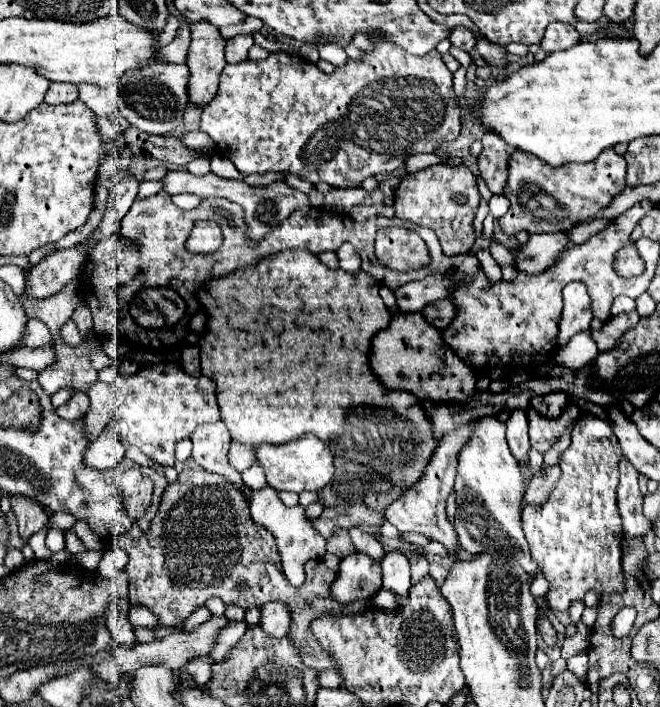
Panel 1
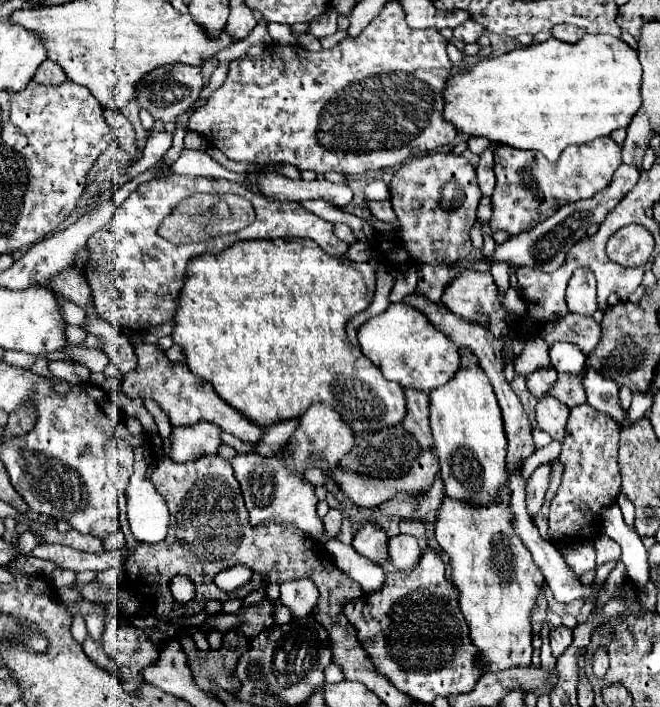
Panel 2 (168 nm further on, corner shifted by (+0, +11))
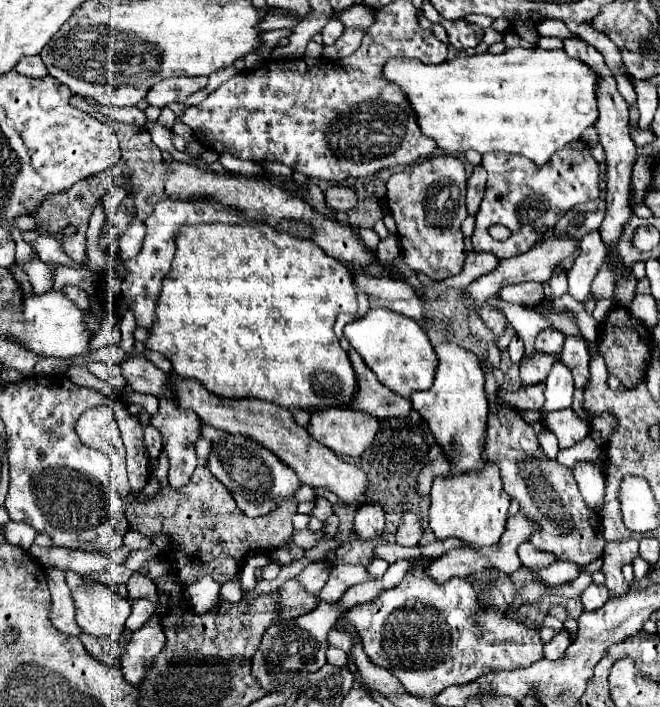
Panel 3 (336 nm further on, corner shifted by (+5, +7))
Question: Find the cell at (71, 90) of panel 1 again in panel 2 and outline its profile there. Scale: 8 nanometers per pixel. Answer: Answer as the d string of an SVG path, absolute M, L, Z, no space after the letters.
M45 60L37 68L33 80L37 80L39 84L61 84L61 82L67 80L67 76L65 76L65 72L63 72L63 68L59 64L55 64L51 60Z

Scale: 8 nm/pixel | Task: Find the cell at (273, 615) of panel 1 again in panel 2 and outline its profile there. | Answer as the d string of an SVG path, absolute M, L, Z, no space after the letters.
M299 576L281 584L281 602L293 610L297 618L303 618L317 604L319 592L311 576Z

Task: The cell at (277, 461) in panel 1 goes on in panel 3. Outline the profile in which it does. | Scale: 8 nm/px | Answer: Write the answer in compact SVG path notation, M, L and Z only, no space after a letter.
M326 408L310 412L308 434L342 456L360 456L378 430L378 418L366 412Z

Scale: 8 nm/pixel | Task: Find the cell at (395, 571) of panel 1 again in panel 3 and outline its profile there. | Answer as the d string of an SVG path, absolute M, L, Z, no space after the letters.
M406 512L402 516L402 524L398 526L396 532L396 544L400 546L418 546L422 538L422 526L420 526L420 518L414 512Z

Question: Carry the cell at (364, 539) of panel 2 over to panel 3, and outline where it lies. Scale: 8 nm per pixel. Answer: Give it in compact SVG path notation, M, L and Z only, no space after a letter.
M362 504L356 510L356 520L354 520L354 532L360 540L370 542L382 536L384 532L384 508L382 504Z

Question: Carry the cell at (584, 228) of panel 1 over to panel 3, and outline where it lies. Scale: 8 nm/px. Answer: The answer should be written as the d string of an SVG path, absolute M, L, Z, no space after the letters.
M594 230L580 240L580 252L574 260L572 268L568 270L568 294L578 300L586 302L590 296L590 282L594 280L600 264L606 258L606 246L600 238L600 232Z

